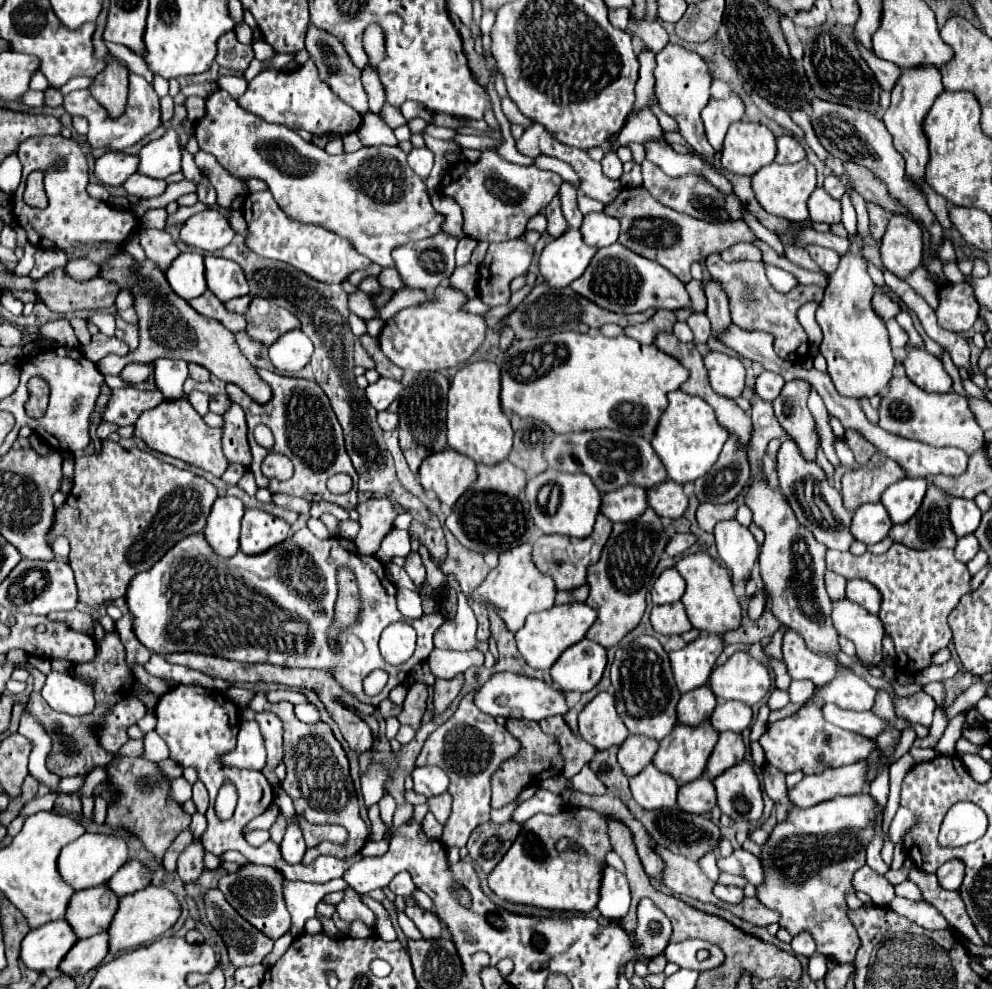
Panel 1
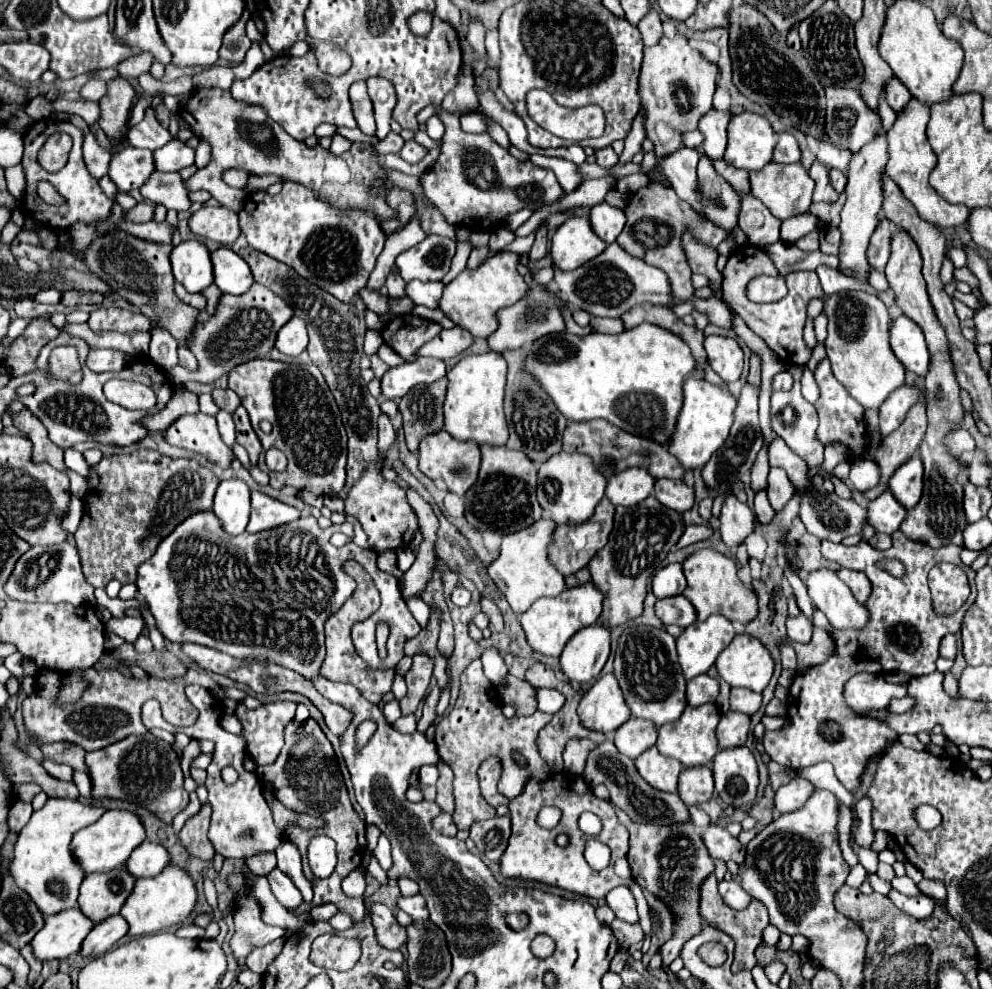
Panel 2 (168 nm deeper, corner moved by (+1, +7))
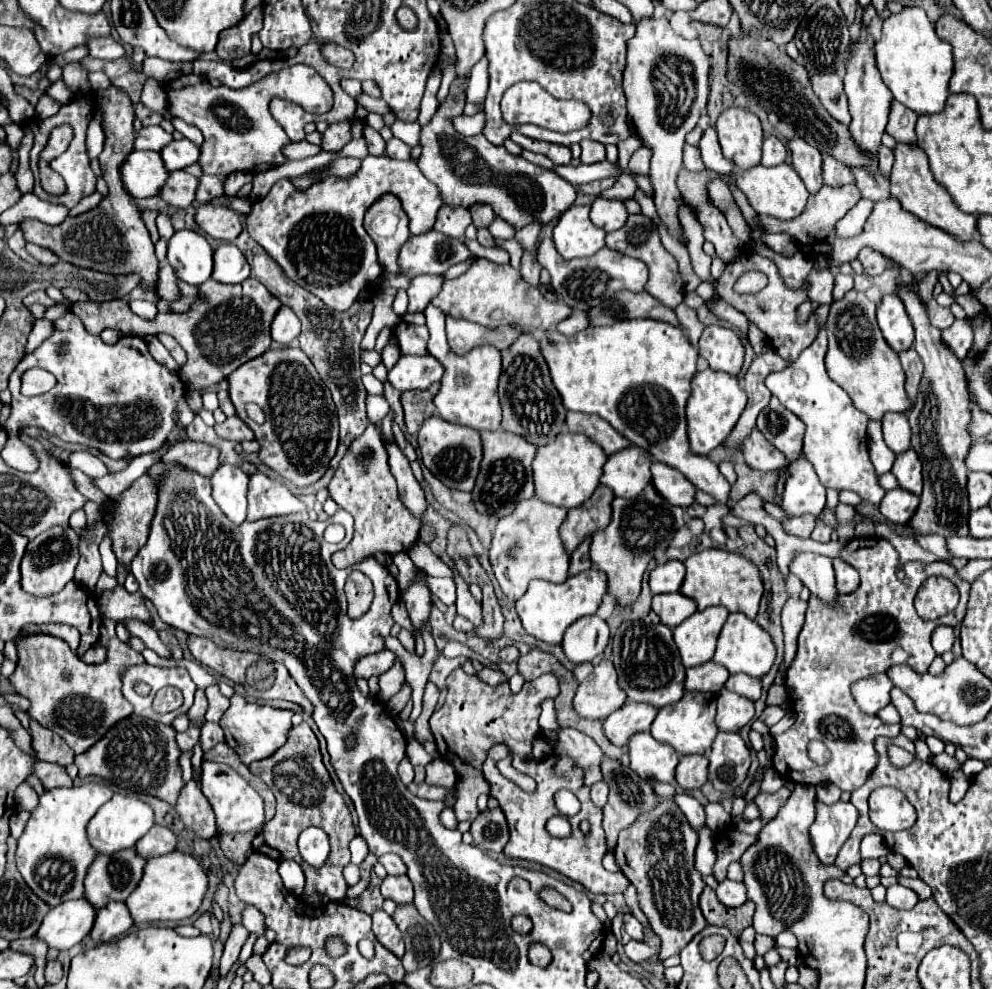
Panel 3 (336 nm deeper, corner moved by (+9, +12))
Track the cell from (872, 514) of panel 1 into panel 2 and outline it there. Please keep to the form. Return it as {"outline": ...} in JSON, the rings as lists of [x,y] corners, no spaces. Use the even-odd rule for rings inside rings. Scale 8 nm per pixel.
{"outline":[[[885,491],[877,499],[873,499],[869,503],[869,511],[867,511],[869,523],[879,533],[887,533],[887,535],[891,535],[899,529],[899,525],[905,521],[905,515],[907,515],[905,507],[899,507],[899,503],[895,503],[891,491]]]}

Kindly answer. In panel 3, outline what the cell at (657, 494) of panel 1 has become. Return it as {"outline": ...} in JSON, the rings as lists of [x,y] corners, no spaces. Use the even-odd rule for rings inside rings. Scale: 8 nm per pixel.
{"outline":[[[653,462],[651,474],[653,474],[653,486],[669,504],[687,508],[693,502],[695,486],[679,470],[673,470],[663,462]]]}

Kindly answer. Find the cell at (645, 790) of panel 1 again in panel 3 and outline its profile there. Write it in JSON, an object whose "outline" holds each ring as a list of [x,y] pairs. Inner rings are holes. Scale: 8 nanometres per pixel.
{"outline":[[[641,732],[629,740],[629,760],[631,770],[641,778],[673,784],[679,754],[669,744],[659,744],[649,732]]]}

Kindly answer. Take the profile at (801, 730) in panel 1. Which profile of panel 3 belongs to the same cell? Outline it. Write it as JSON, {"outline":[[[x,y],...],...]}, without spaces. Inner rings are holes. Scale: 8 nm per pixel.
{"outline":[[[877,536],[853,538],[841,548],[839,558],[859,572],[861,584],[855,592],[845,596],[841,594],[837,608],[829,608],[810,595],[805,624],[799,634],[799,648],[785,678],[785,688],[791,688],[791,702],[797,720],[789,730],[775,736],[773,768],[791,782],[815,786],[831,782],[843,792],[853,792],[863,786],[869,772],[877,764],[873,740],[877,736],[897,736],[901,726],[883,724],[879,716],[863,714],[857,708],[849,686],[871,674],[887,672],[893,664],[907,664],[919,674],[927,672],[935,658],[931,634],[939,624],[957,626],[963,620],[969,598],[969,582],[959,578],[957,568],[947,562],[907,562],[903,564],[905,578],[899,580],[895,576],[899,558],[897,550],[887,540]],[[931,574],[949,578],[961,592],[959,606],[933,622],[921,620],[913,608],[913,598],[921,582]],[[811,740],[825,740],[825,746],[831,750],[831,758],[825,766],[819,766],[807,756]]]}

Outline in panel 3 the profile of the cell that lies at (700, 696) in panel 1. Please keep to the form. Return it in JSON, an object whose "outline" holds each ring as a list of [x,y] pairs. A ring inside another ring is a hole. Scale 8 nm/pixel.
{"outline":[[[705,662],[697,668],[687,668],[685,690],[689,692],[719,692],[729,678],[729,672],[713,662]]]}

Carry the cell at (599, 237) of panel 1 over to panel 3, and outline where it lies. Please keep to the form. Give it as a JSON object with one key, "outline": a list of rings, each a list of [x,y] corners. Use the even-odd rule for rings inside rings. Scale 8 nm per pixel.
{"outline":[[[595,198],[591,204],[591,222],[597,228],[603,228],[605,232],[613,232],[625,224],[627,210],[621,200],[605,200],[605,198]]]}

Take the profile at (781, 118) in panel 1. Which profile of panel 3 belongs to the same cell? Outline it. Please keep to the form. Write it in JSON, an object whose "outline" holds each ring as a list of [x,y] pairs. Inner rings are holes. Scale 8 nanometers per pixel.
{"outline":[[[850,167],[850,169],[855,177],[855,186],[859,188],[863,198],[869,198],[873,202],[889,198],[889,190],[887,188],[879,188],[869,172],[865,172],[863,168]]]}

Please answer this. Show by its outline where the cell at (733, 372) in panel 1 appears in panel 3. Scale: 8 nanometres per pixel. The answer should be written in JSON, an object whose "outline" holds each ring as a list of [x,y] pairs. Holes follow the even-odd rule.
{"outline":[[[707,326],[699,340],[699,356],[709,362],[711,370],[737,376],[743,366],[743,344],[741,338],[727,328]]]}

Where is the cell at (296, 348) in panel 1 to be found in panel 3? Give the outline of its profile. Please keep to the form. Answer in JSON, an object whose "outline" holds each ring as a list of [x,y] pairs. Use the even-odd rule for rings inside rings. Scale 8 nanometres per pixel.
{"outline":[[[281,306],[271,322],[271,338],[279,344],[291,344],[301,332],[301,322],[289,306]]]}

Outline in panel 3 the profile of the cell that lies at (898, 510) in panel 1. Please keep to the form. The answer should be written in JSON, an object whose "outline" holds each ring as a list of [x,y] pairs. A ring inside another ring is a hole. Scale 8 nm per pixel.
{"outline":[[[905,450],[903,454],[897,454],[891,472],[903,490],[917,494],[917,496],[921,494],[921,488],[923,488],[921,462],[919,462],[915,450]]]}

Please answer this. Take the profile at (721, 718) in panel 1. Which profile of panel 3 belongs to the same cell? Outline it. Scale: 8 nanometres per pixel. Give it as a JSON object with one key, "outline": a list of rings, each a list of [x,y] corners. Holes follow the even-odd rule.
{"outline":[[[731,674],[729,680],[725,682],[725,688],[729,692],[745,696],[753,702],[761,696],[761,680],[759,678],[749,678],[747,674]]]}

